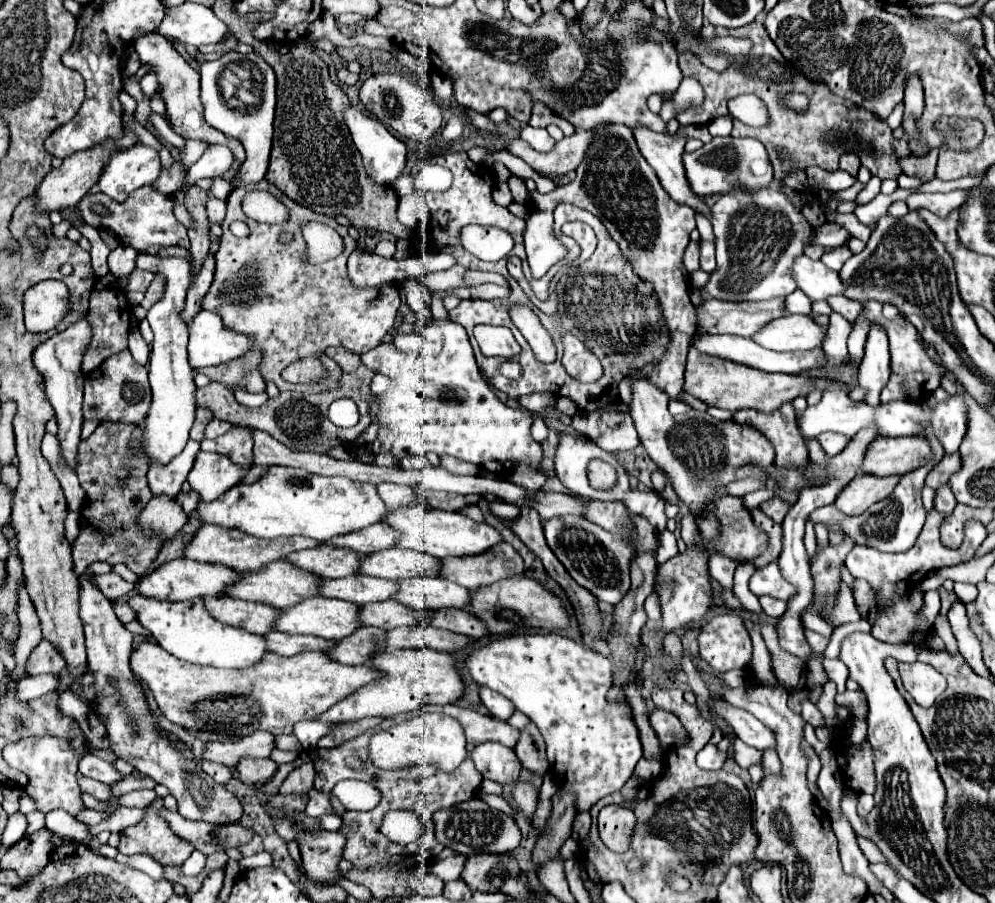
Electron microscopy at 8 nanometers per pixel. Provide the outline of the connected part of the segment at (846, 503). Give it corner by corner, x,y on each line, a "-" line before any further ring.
857,475
841,489
841,493
837,495
833,505
841,513
857,517
875,501
887,497
893,491
897,481
899,481
899,475
887,477
887,479
885,477
879,479
879,477
871,477
871,475

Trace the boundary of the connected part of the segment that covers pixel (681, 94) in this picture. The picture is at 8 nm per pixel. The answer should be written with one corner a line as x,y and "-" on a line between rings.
683,77
681,87
679,87
677,93
673,95
673,99
667,101
667,103
661,107
659,117
667,123
669,119
675,117
677,111
683,111
683,109
687,109
687,107
691,107
691,105
699,105
701,101
703,101
703,89
701,89
701,85
699,85
695,79

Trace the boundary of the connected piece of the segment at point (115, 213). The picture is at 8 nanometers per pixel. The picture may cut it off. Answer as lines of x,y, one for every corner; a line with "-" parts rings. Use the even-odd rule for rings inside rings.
153,187
137,189
137,191
131,193
123,203
113,201
111,197
103,195
103,193
87,195
87,197
83,197
83,201
79,201
79,207
81,207
83,219
85,219
87,225
97,227
97,229
99,229
99,227
111,229
111,231
121,239
121,243
131,245
137,253
155,255
159,247
179,245
179,247
185,247
185,249
187,249
187,245
189,245
187,229
185,229
179,221
175,221
173,201
171,201
167,195
161,195
159,191
155,191
-
93,203
103,203
105,207
109,207
109,213
107,213
107,215
97,215
97,213
91,209

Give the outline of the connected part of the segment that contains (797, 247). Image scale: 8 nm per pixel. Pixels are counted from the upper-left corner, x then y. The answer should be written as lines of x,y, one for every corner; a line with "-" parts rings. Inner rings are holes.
735,189
733,193
721,195
711,207
711,213
717,269
705,285
709,297
721,301
769,301
787,297
797,289
791,277
791,263
803,253
805,241
813,231
801,211
779,189
759,189
751,195

